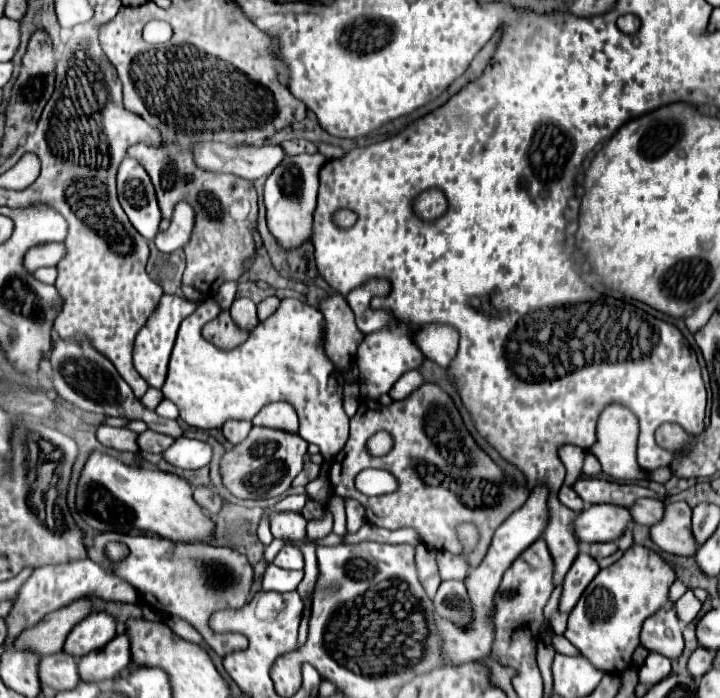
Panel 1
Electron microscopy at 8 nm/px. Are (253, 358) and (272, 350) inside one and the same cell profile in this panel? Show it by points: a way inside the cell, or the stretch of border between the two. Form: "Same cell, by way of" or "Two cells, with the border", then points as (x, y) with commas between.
Same cell, by way of (262, 357)

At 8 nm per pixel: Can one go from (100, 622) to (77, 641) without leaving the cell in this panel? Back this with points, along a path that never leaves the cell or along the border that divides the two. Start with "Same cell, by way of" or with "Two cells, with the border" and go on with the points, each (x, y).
Same cell, by way of (76, 634)

